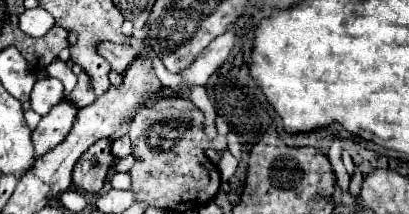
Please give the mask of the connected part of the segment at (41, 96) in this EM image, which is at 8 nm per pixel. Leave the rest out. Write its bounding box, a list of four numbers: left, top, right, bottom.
[30,77,64,115]

